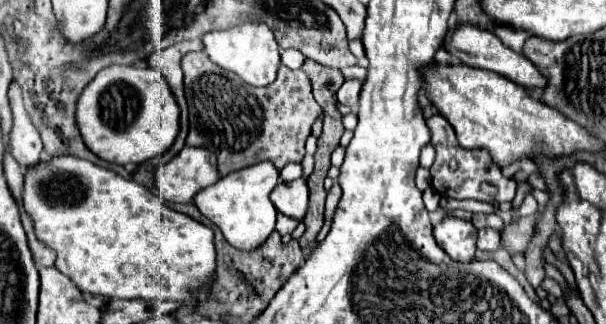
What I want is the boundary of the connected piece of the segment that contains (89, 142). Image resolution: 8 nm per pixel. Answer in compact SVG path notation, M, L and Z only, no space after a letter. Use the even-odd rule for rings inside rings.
M108 66L82 90L76 104L76 124L84 144L98 158L114 164L142 164L172 146L180 130L180 108L158 70Z

